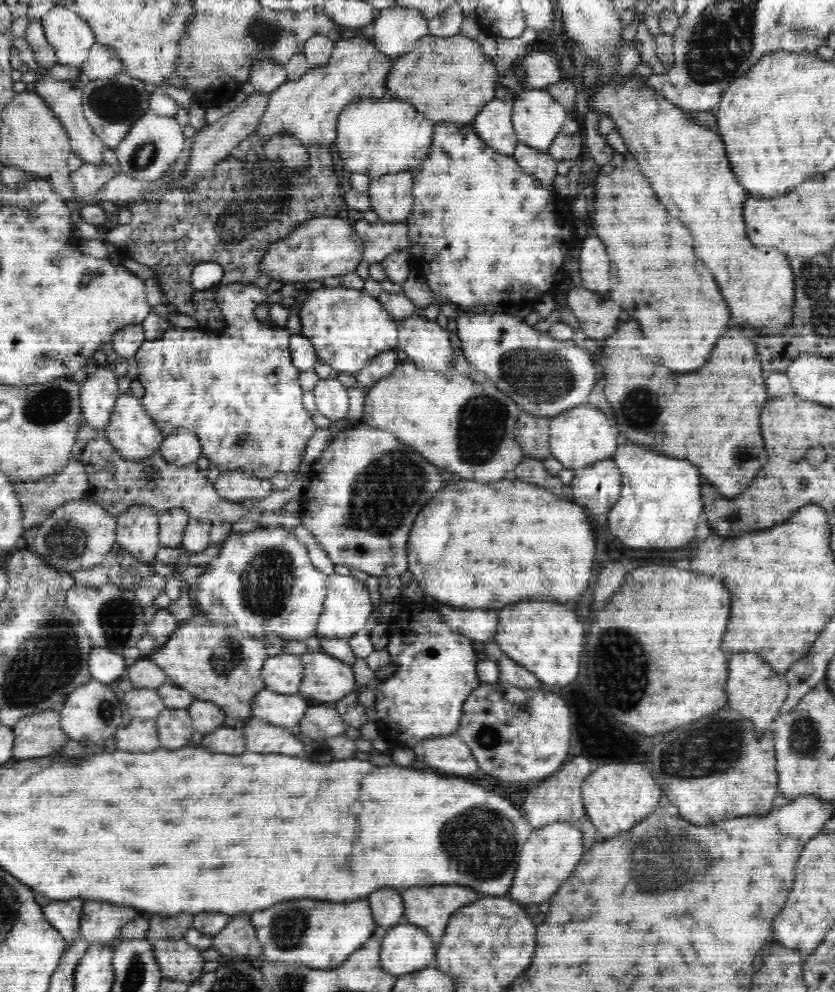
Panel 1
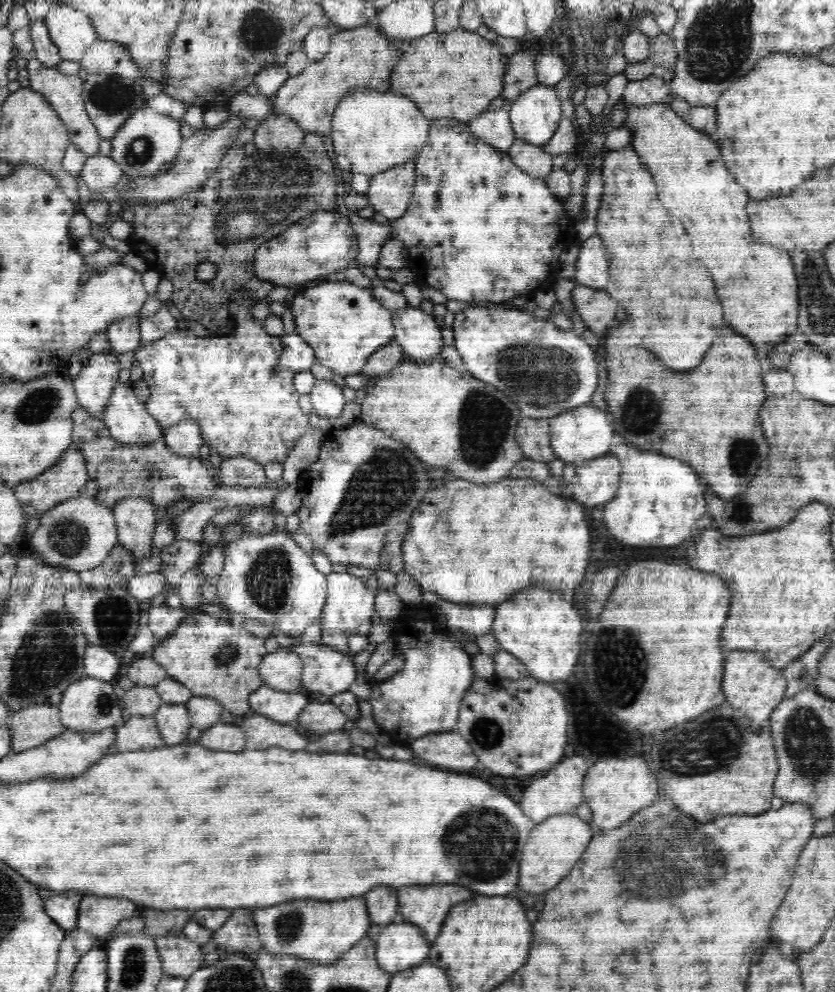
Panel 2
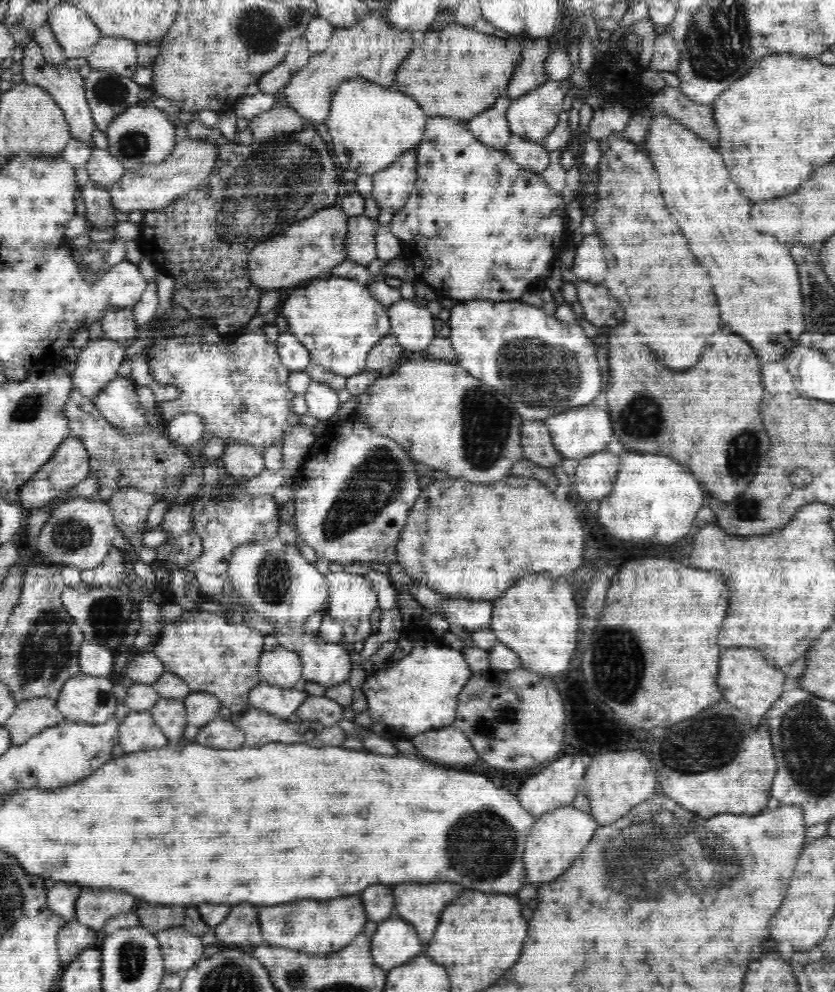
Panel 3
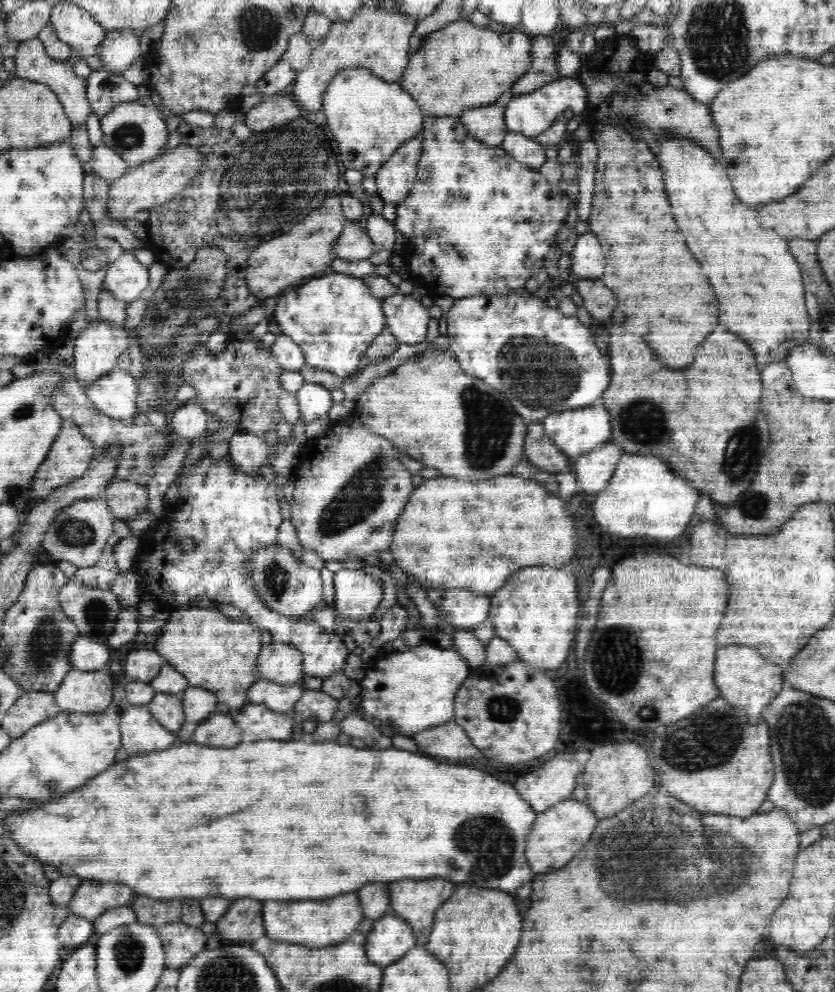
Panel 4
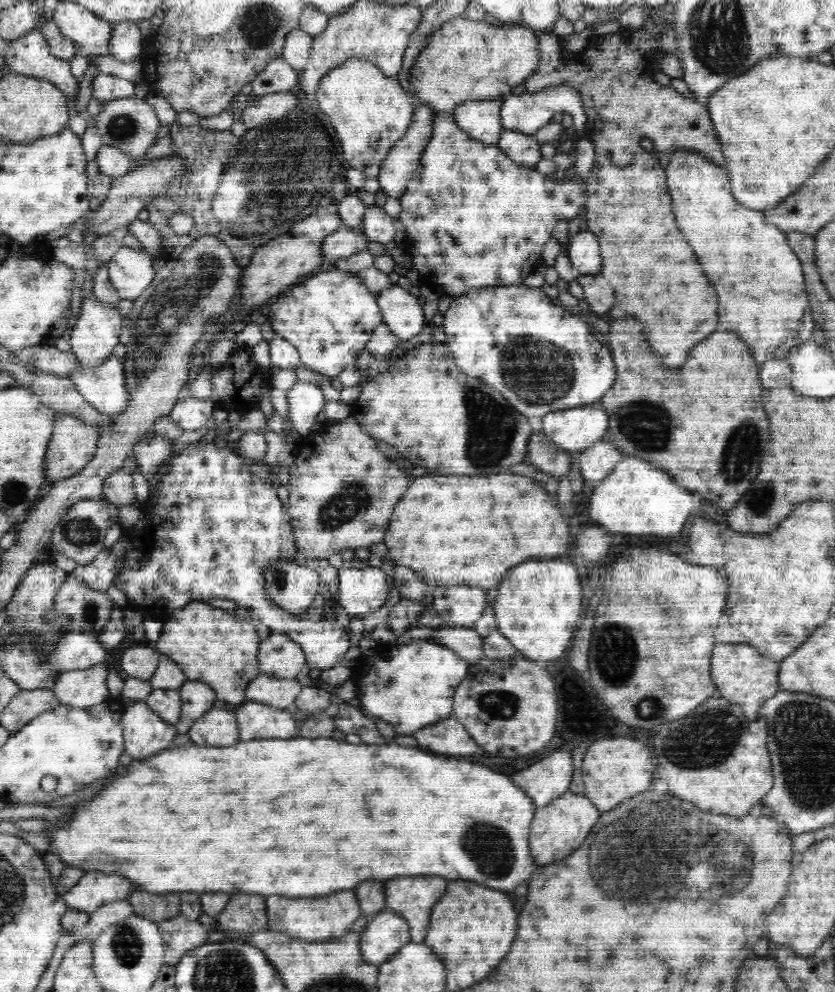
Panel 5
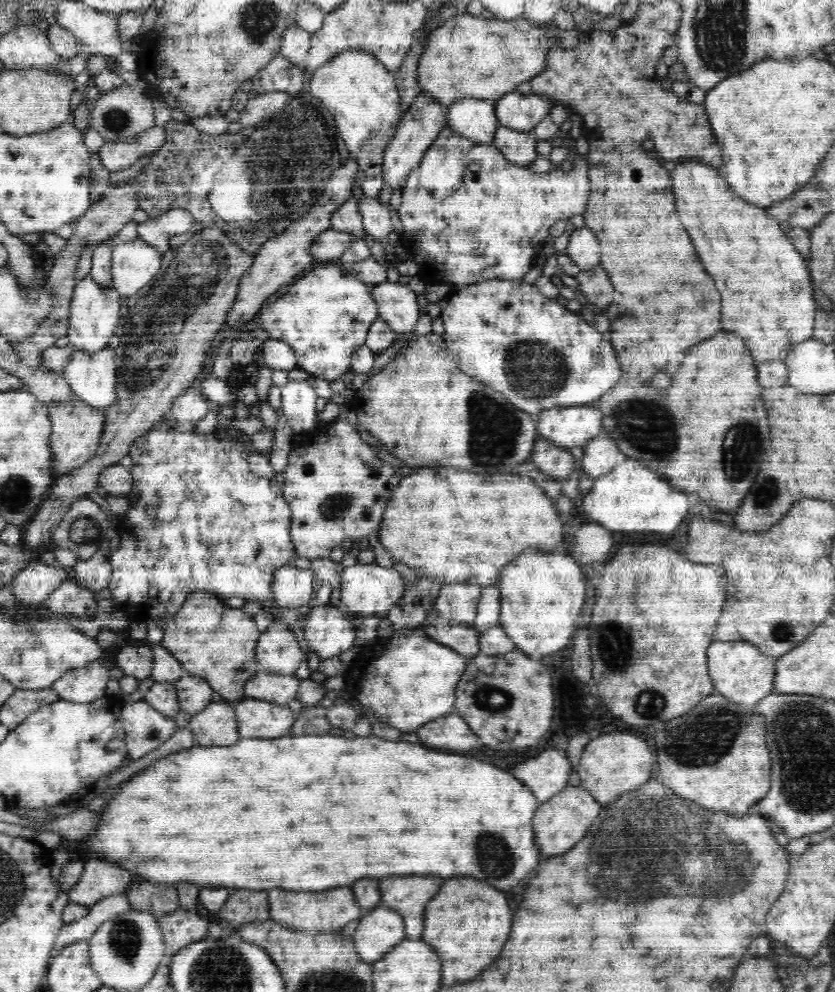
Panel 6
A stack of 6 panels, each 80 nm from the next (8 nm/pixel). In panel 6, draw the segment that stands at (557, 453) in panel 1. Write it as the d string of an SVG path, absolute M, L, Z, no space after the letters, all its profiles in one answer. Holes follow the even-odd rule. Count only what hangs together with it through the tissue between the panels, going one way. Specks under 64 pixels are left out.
M592 406L548 408L538 416L540 436L564 449L585 447L590 440L600 436L603 428L604 416Z

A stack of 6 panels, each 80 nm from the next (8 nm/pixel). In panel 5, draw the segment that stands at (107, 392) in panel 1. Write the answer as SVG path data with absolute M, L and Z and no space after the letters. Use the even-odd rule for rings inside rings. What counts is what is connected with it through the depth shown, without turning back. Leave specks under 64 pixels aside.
M90 292L88 297L85 297L84 304L82 304L82 312L80 318L76 322L74 332L70 332L70 339L74 354L78 359L78 365L82 366L96 366L100 365L106 357L114 354L114 348L120 344L120 332L123 332L122 316L116 306L104 305L103 301L94 297L93 292Z

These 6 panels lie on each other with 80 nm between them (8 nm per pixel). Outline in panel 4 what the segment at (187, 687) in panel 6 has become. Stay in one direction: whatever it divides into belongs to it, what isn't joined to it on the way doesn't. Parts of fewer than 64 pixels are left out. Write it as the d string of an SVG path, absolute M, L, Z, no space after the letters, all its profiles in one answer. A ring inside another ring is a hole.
M189 685L180 695L183 711L186 712L186 722L200 723L216 710L216 695L206 688L200 688L199 685Z

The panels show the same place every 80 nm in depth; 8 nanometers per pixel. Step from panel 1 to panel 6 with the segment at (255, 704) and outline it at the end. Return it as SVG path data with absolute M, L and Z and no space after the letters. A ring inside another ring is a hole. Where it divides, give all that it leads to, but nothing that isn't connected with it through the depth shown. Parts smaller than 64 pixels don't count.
M258 671L244 685L245 697L258 697L264 701L276 701L288 705L297 698L299 680L295 675Z

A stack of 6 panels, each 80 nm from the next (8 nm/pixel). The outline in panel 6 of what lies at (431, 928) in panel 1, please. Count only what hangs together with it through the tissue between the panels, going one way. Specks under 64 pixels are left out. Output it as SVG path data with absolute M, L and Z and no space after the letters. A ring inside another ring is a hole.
M390 876L380 882L381 905L401 915L408 939L422 939L424 904L436 896L440 880L440 876Z

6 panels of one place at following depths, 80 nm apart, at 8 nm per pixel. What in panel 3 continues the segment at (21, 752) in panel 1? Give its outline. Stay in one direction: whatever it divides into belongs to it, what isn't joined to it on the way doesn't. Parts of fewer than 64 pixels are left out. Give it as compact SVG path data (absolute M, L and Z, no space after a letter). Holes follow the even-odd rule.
M46 696L32 697L17 703L12 716L3 726L8 729L12 745L24 744L30 736L52 728L65 720L57 707L57 700Z

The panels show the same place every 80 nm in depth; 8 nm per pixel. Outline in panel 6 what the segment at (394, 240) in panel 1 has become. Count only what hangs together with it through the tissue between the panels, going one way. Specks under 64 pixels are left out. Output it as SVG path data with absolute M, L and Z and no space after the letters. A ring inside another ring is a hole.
M334 229L322 232L310 246L310 253L316 263L331 262L340 258L344 250L348 249L351 240L356 237L347 232L337 231Z

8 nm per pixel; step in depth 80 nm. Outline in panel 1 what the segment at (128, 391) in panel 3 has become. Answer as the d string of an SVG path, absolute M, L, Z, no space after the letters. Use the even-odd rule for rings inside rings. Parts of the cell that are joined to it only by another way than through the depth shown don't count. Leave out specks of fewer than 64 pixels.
M130 392L120 394L112 418L106 426L108 441L127 460L144 460L164 443L165 437L141 405L141 398Z

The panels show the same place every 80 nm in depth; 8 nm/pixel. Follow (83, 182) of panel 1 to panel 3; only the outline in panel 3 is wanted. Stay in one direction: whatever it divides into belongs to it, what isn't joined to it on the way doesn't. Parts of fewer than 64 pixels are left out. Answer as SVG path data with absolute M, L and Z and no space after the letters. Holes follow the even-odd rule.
M94 148L86 162L89 180L98 186L111 187L125 174L123 164L110 154L108 150Z

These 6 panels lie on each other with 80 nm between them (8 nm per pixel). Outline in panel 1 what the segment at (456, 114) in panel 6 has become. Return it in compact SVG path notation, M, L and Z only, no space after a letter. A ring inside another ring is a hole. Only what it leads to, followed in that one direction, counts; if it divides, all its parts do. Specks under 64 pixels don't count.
M493 99L473 118L474 132L496 152L512 155L518 144L512 128L512 102Z

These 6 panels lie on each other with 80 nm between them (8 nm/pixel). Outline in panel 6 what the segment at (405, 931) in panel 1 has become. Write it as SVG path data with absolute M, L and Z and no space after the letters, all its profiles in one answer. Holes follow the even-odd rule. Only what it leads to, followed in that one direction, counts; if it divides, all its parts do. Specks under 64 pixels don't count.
M378 905L376 909L363 913L359 926L351 936L358 956L369 964L380 960L389 949L405 937L405 923L401 915L383 905Z

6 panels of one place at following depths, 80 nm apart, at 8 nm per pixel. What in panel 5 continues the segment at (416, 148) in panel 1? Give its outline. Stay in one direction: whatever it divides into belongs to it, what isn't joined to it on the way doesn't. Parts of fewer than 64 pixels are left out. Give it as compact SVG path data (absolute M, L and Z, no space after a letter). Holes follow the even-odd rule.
M362 57L349 58L344 64L337 65L330 72L326 72L313 96L318 100L322 112L330 118L331 126L337 132L344 160L348 166L361 170L367 178L374 178L380 172L382 161L388 156L392 146L404 138L408 126L412 124L412 112L418 106L417 101L406 93L406 89L402 89L398 80L386 76L375 64Z

